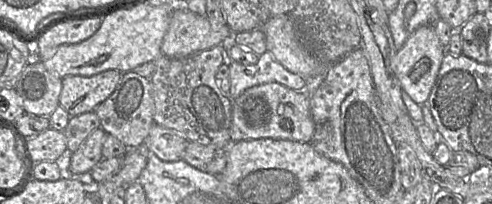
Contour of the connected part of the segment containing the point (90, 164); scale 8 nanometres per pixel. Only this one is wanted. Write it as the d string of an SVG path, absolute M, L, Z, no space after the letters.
M101 128L94 130L79 148L70 154L70 174L89 173L103 159L102 147L106 135Z

